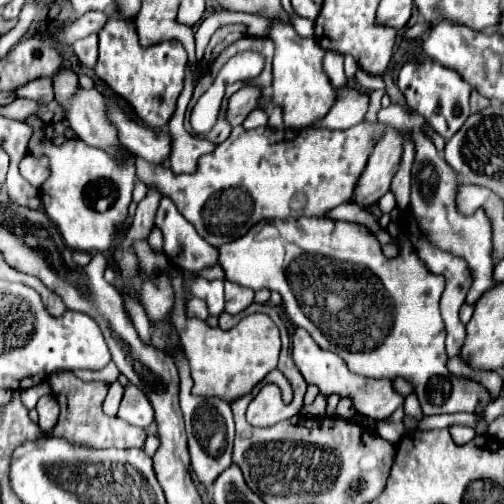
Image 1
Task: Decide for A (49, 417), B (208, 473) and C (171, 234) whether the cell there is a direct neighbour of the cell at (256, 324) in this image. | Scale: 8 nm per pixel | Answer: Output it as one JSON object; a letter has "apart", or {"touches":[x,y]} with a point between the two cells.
{"A":"apart","B":{"touches":[193,382]},"C":{"touches":[180,268]}}

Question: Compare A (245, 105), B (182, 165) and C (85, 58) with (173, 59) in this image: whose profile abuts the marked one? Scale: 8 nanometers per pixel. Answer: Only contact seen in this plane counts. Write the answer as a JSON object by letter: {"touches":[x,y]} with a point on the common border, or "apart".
{"A":"apart","B":{"touches":[176,101]},"C":{"touches":[97,52]}}

